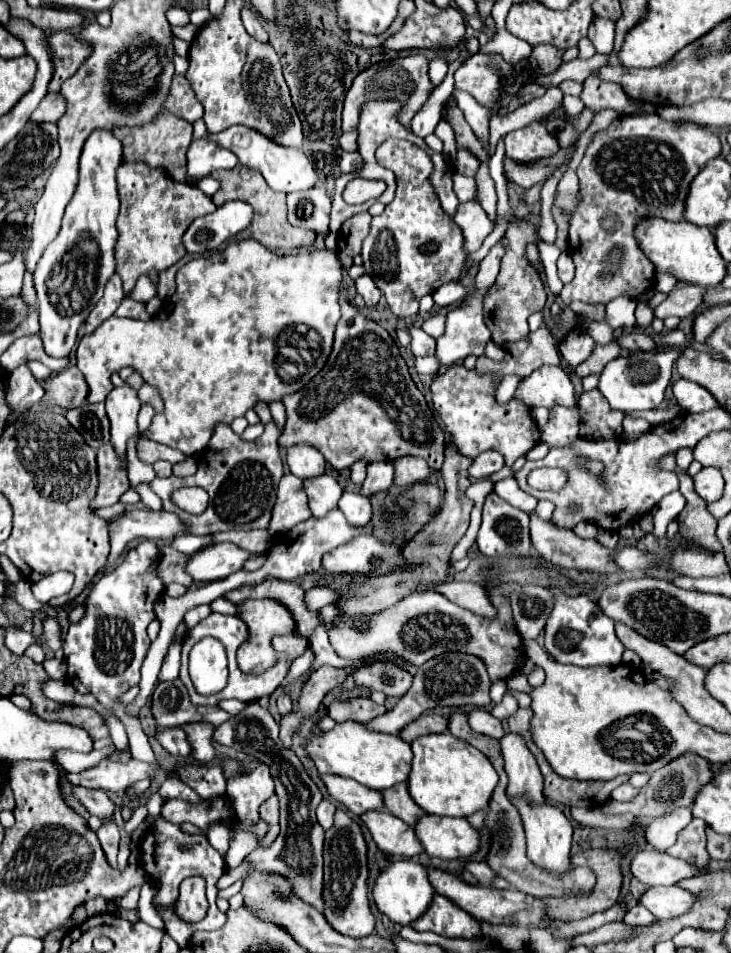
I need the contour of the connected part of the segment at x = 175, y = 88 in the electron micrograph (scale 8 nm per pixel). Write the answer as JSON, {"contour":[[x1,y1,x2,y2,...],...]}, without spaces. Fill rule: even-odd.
{"contour":[[174,75,174,85,170,89,170,97,166,101,166,109,172,115,178,115,190,123,194,123,196,119,202,117,202,105,196,99,194,91,190,89,190,83,186,77,178,77]]}

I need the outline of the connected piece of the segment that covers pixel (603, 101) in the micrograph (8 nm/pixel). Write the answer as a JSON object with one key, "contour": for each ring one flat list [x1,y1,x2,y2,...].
{"contour":[[590,75,584,81,584,91,580,95,584,105,598,113,602,109,614,109,620,115,646,115,626,93,620,85,616,83,606,83,598,75]]}

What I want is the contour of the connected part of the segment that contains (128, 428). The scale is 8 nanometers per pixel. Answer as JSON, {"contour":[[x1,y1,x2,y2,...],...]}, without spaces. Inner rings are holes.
{"contour":[[122,383,122,387,116,387,106,397,106,411,112,423,112,445,118,449,118,455,126,455,126,441,138,433,136,415,140,411,140,399,138,391,132,389,128,383]]}

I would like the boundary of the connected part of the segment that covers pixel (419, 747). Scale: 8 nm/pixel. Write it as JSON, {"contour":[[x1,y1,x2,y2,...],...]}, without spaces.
{"contour":[[448,731,440,735,434,733,418,737,418,741,412,743,412,751,414,761,408,779,408,791,422,809,432,815,468,817,474,811,488,807,492,791,498,785,498,773,482,751]]}

